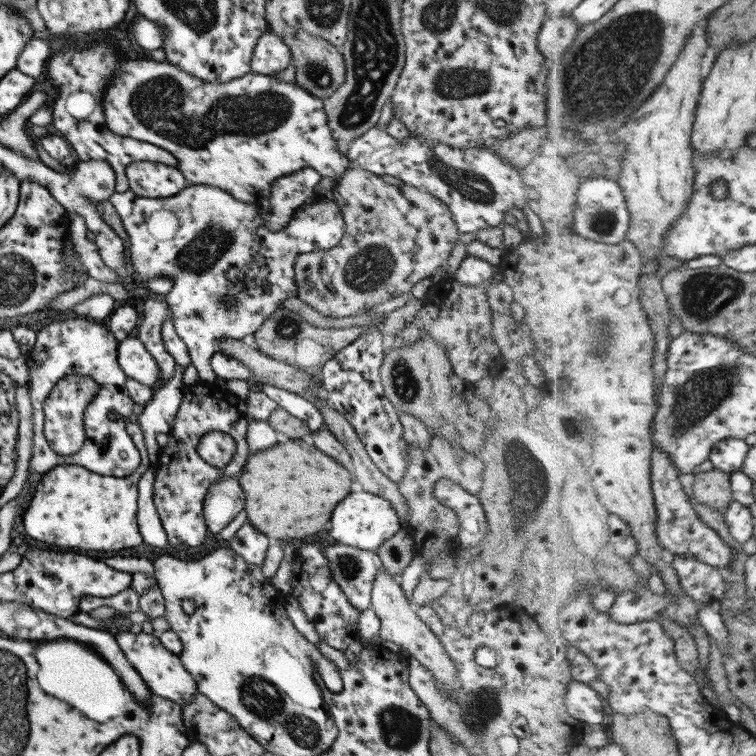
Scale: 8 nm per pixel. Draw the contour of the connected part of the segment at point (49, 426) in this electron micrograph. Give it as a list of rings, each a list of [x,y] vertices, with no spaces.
[[[67,374],[54,383],[47,398],[42,402],[42,434],[45,441],[56,453],[72,455],[83,444],[83,409],[97,393],[97,384],[87,376]]]

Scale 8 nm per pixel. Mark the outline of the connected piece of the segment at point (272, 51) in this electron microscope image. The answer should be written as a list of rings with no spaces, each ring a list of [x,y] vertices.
[[[269,32],[261,34],[253,46],[250,72],[264,76],[275,76],[290,62],[287,46],[280,37]]]

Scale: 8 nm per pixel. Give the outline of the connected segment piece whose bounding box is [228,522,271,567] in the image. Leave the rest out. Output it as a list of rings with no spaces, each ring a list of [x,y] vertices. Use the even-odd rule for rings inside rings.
[[[245,522],[229,541],[229,548],[245,562],[259,567],[266,556],[268,544],[271,542],[263,534],[255,532]]]

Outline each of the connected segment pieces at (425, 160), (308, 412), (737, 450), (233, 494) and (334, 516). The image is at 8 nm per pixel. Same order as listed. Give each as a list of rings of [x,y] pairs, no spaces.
[[[373,126],[359,137],[351,139],[345,156],[349,162],[367,172],[378,176],[388,174],[399,178],[405,185],[427,189],[427,193],[435,195],[447,206],[459,233],[475,233],[483,228],[499,227],[503,222],[503,212],[513,206],[530,215],[519,170],[494,156],[492,147],[455,149],[437,142],[422,144],[410,135],[405,138],[405,146],[401,147],[401,144],[385,130]]]
[[[269,385],[265,388],[267,395],[276,402],[277,407],[303,421],[311,433],[322,428],[323,418],[321,418],[321,412],[318,412],[312,401],[279,387]]]
[[[731,437],[718,442],[714,450],[711,450],[709,460],[715,469],[736,473],[742,470],[751,447],[744,439]]]
[[[237,477],[219,478],[219,482],[207,488],[202,514],[206,530],[210,533],[219,533],[243,508],[243,492]]]
[[[349,491],[343,502],[339,502],[331,512],[328,534],[338,544],[373,551],[397,534],[401,527],[404,525],[398,520],[388,500],[367,491]]]

